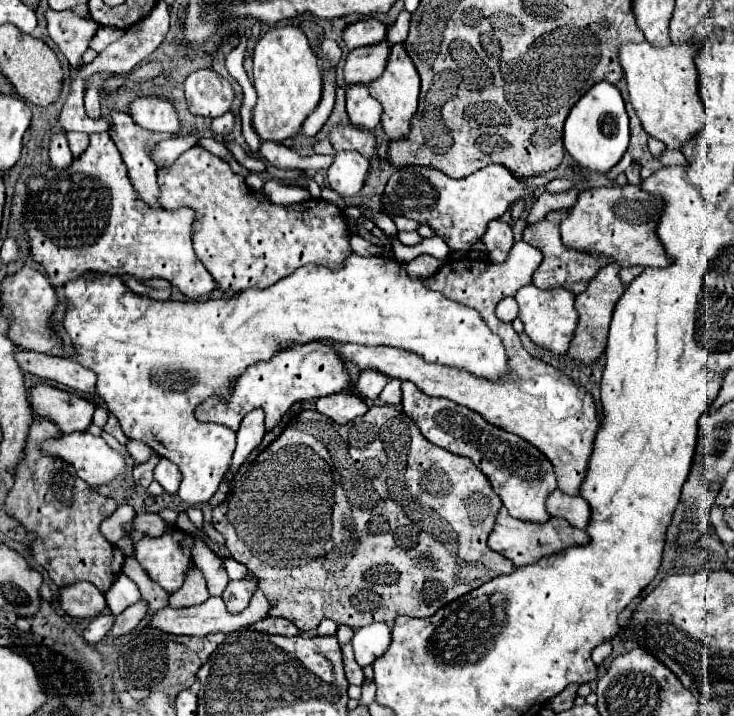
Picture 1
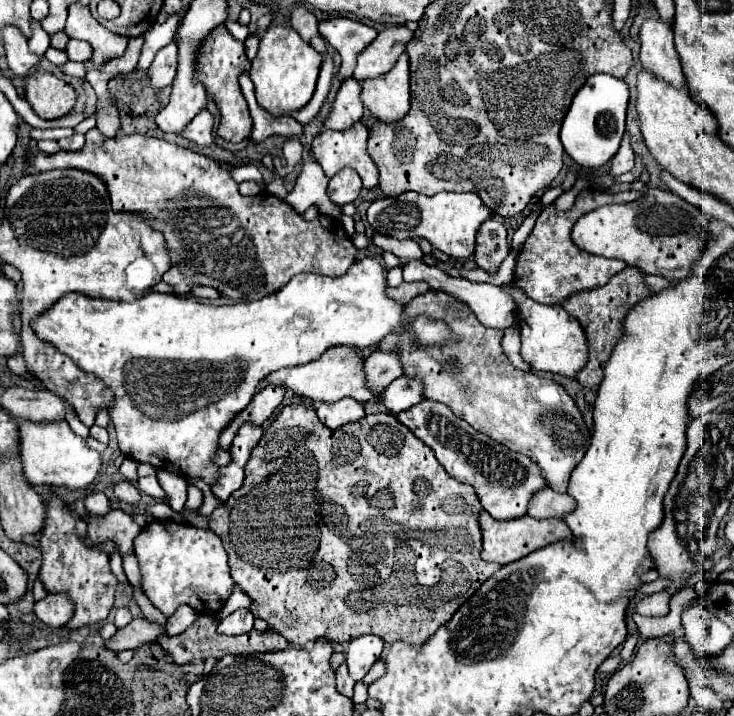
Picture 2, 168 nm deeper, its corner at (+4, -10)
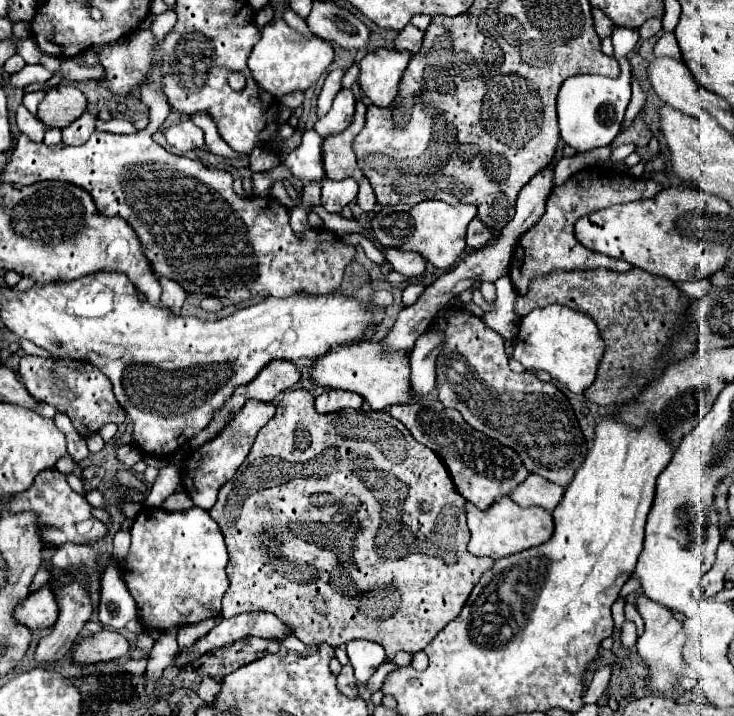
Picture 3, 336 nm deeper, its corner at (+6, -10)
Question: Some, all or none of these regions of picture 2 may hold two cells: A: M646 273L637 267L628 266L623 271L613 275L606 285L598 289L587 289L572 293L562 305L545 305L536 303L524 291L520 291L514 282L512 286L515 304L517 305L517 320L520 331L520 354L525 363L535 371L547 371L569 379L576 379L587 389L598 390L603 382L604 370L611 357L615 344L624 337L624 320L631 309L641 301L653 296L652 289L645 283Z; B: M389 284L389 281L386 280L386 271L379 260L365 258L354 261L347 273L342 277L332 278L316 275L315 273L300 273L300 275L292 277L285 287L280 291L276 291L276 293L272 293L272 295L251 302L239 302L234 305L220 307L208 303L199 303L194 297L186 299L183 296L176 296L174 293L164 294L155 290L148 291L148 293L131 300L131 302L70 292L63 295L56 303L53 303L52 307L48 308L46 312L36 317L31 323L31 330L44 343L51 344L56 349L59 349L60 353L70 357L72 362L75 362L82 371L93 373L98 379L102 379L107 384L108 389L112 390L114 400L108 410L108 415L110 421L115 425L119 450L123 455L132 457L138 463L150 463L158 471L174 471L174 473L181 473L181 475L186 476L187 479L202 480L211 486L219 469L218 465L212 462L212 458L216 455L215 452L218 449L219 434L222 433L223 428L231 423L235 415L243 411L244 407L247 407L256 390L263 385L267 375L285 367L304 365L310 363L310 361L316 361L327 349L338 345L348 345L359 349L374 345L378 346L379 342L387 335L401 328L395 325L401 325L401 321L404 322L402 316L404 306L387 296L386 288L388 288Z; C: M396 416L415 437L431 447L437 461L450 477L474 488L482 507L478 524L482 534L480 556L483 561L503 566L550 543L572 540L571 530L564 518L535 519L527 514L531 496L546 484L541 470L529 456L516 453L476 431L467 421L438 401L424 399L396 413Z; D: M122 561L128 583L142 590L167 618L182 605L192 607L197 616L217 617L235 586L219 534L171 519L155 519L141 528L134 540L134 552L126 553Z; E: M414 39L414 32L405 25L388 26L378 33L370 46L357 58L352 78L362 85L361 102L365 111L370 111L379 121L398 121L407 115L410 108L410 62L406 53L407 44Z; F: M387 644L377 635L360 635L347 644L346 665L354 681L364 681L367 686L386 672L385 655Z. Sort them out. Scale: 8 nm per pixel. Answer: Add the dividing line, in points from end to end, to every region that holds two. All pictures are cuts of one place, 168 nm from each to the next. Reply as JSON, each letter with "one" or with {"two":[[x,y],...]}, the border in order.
{"A":{"two":[[561,306],[580,323],[587,336],[587,359],[577,373],[576,378]]},"B":"one","C":{"two":[[482,510],[484,509],[497,519],[515,518],[526,514]]},"D":{"two":[[134,552],[140,570],[140,586],[142,589]]},"E":{"two":[[405,52],[398,57],[389,70],[360,81]]},"F":{"two":[[382,657],[370,667],[361,679]]}}

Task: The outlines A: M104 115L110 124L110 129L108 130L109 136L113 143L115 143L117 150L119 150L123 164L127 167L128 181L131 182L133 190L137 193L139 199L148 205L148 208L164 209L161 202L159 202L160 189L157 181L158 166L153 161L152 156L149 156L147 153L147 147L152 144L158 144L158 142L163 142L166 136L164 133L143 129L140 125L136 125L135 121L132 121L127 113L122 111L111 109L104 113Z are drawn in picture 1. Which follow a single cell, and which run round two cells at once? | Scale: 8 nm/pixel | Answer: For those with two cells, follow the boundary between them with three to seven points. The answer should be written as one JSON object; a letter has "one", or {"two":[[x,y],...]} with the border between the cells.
{"A":"one"}

